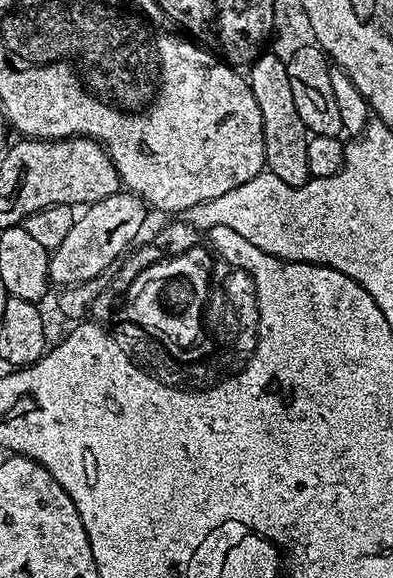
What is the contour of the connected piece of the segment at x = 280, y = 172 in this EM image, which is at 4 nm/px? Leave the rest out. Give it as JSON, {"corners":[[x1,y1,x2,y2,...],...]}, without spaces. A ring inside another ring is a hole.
{"corners":[[271,50,264,51,254,64,250,65,249,83,253,98,261,109,261,126,265,138,265,168,274,174,285,186,300,188,312,179,309,174,307,141,309,133,301,114,297,114,297,105,293,103,293,90,289,86,287,61,274,55]]}

